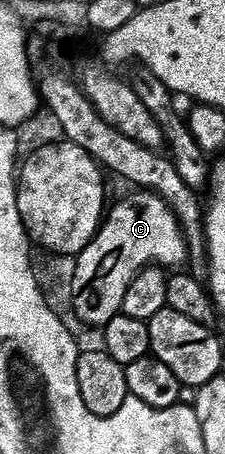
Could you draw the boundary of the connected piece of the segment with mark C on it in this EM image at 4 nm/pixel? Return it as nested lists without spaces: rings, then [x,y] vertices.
[[[131,190],[133,192],[129,193],[128,196],[123,196],[119,201],[112,203],[110,207],[108,207],[108,211],[111,214],[111,218],[107,221],[106,228],[103,228],[103,231],[97,236],[97,240],[95,242],[89,242],[87,244],[87,250],[85,250],[85,254],[81,256],[81,260],[76,262],[76,266],[73,269],[75,273],[75,282],[71,283],[71,292],[68,294],[67,298],[77,306],[77,310],[79,310],[79,314],[83,316],[83,318],[87,318],[87,320],[106,320],[116,315],[119,311],[121,300],[124,297],[125,289],[129,286],[129,282],[132,281],[132,278],[136,273],[140,271],[141,268],[146,267],[150,264],[160,264],[163,266],[168,266],[167,264],[175,264],[171,266],[177,266],[179,262],[184,263],[186,261],[187,255],[187,243],[185,243],[185,238],[183,236],[182,230],[179,228],[178,222],[175,220],[175,214],[173,210],[162,200],[162,198],[153,191],[148,190]]]

